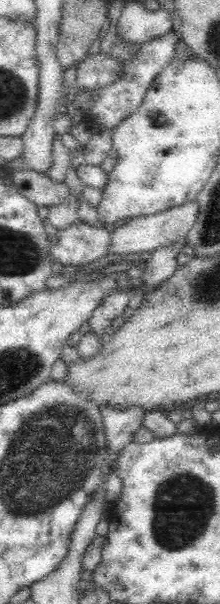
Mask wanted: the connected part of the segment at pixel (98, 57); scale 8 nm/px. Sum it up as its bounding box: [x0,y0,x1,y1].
[76,52,123,89]

